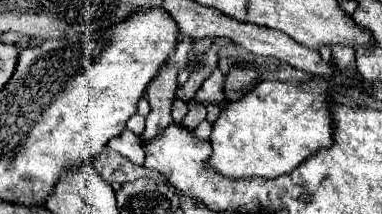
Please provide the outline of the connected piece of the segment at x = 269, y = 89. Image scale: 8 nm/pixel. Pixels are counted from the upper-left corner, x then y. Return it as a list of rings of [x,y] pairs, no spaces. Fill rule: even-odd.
[[[334,66],[336,76],[310,84],[262,80],[242,100],[222,108],[212,126],[212,156],[208,166],[226,178],[278,178],[290,174],[302,160],[332,142],[332,122],[328,112],[328,82],[342,86],[344,74]]]

